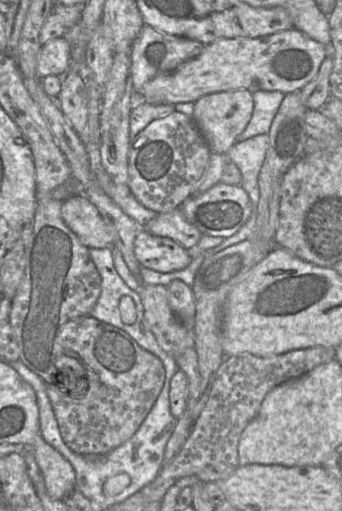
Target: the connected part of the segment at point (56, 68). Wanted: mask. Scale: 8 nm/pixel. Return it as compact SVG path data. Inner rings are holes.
M66 38L53 39L42 45L38 56L38 78L44 78L49 75L63 77L70 70L71 66L71 46Z

